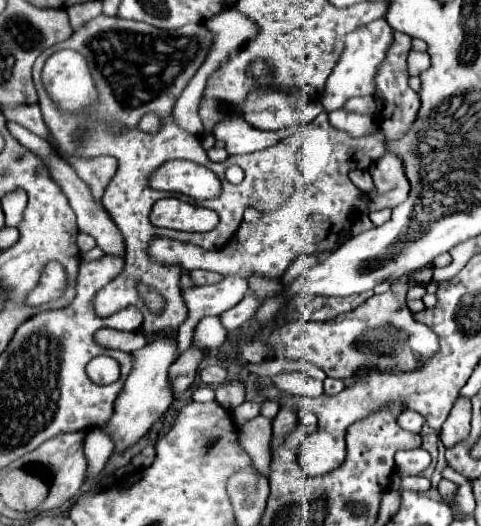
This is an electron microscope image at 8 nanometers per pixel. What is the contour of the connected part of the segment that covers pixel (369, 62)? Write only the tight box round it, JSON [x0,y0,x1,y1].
[320,19,392,111]

